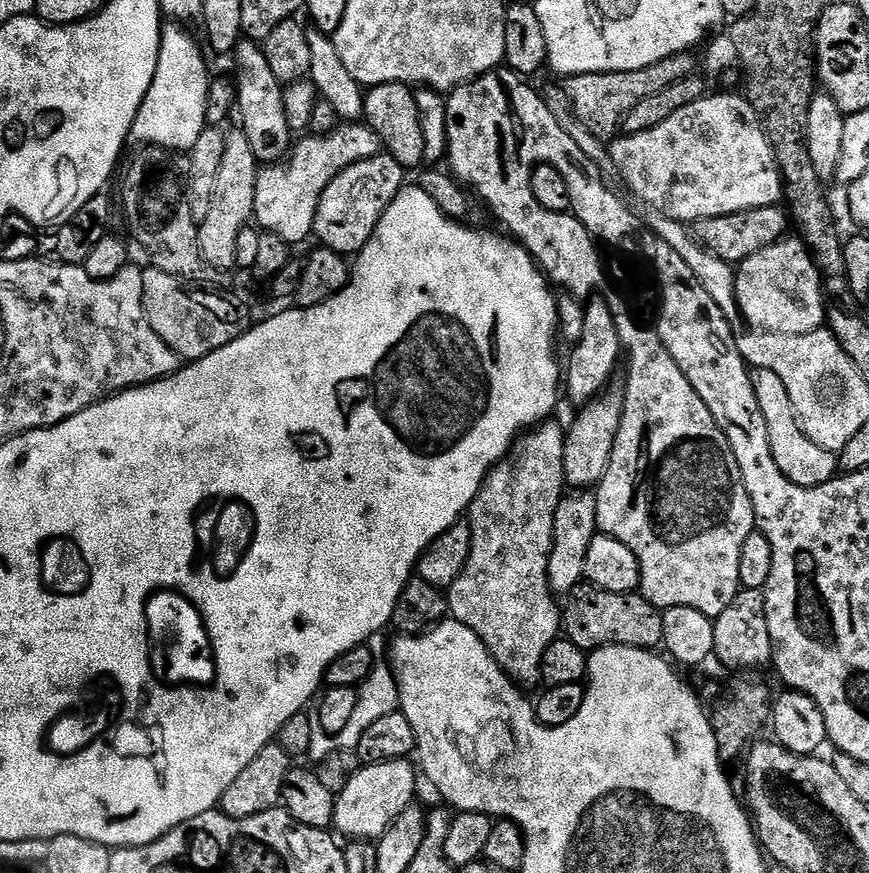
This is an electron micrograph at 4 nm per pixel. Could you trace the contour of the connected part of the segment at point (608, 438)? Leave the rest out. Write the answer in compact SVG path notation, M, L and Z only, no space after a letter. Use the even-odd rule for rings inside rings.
M616 390L605 391L603 394L583 405L576 416L576 421L564 434L564 482L572 490L592 490L600 483L610 466L612 451L618 438L618 430L624 413L624 393Z

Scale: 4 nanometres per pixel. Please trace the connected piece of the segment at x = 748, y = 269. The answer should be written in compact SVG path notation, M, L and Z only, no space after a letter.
M785 238L766 246L766 250L758 250L758 254L750 254L735 269L736 274L736 306L739 315L744 316L748 326L755 326L761 332L773 332L774 334L810 334L821 331L826 324L826 293L824 281L808 247L799 238Z

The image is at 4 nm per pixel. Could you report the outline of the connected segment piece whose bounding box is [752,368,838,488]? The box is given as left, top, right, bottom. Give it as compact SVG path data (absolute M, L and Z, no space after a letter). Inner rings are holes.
M758 368L752 372L752 381L754 394L758 394L758 406L762 406L762 418L766 418L770 450L774 454L774 462L778 462L778 470L782 470L782 474L790 478L790 482L803 488L817 488L835 480L838 475L837 453L818 446L818 442L810 442L810 438L796 419L794 402L790 402L790 394L782 378L778 378L774 370Z

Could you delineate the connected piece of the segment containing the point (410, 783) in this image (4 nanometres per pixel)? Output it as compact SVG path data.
M411 759L365 764L360 767L354 778L346 782L346 790L336 796L332 819L335 831L341 837L348 836L352 840L379 840L396 821L398 814L402 814L402 810L413 807L416 776L418 780L418 768Z

